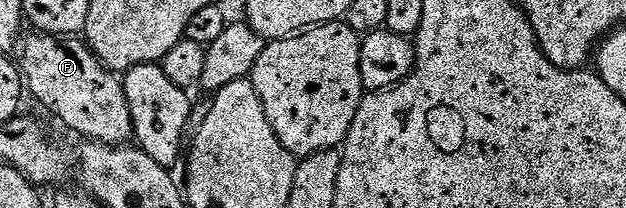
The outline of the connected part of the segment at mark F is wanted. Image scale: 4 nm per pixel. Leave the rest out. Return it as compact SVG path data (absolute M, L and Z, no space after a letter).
M36 33L28 42L25 40L22 45L22 53L24 49L24 65L22 61L22 80L26 86L27 92L32 93L32 97L44 109L49 109L62 124L68 129L73 129L76 133L81 133L81 138L89 141L100 141L104 145L127 145L133 140L132 120L130 119L130 107L126 103L126 91L124 90L124 82L112 70L106 68L97 57L92 53L92 48L88 46L87 41L79 36L75 37L52 37L49 33Z

